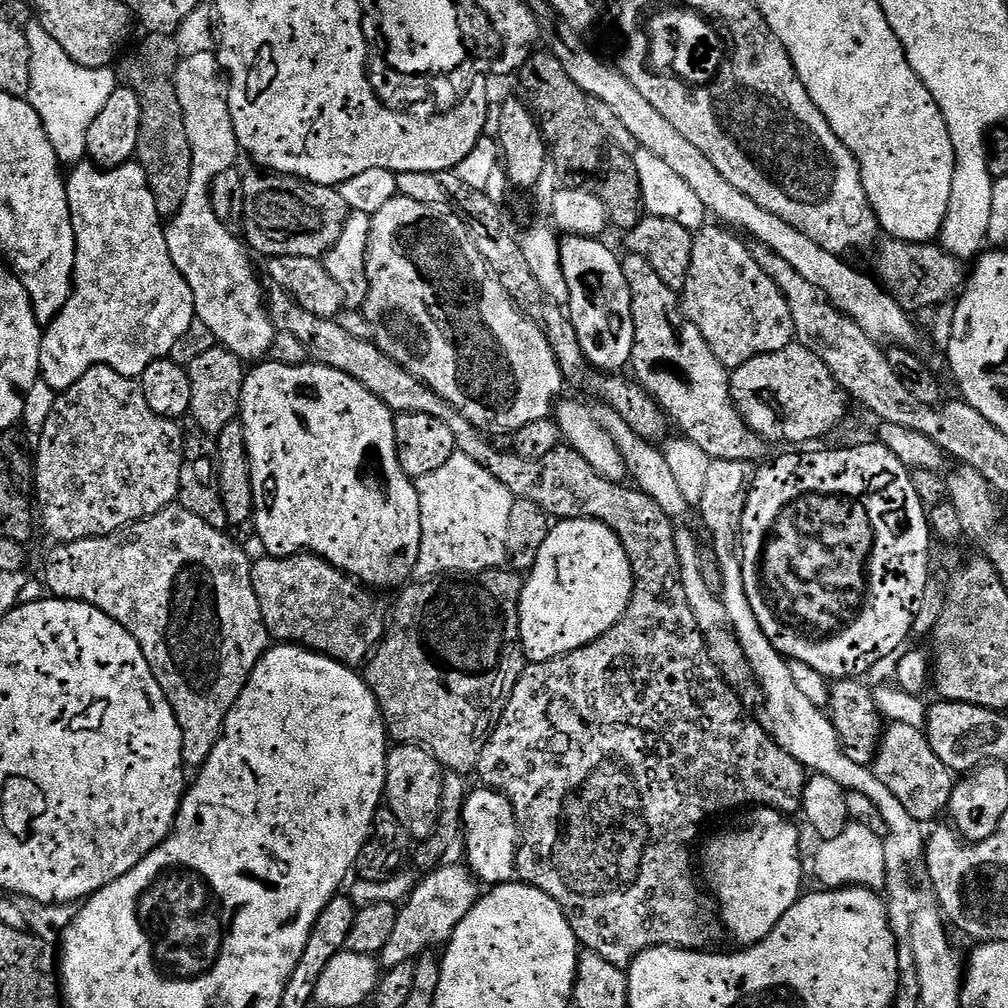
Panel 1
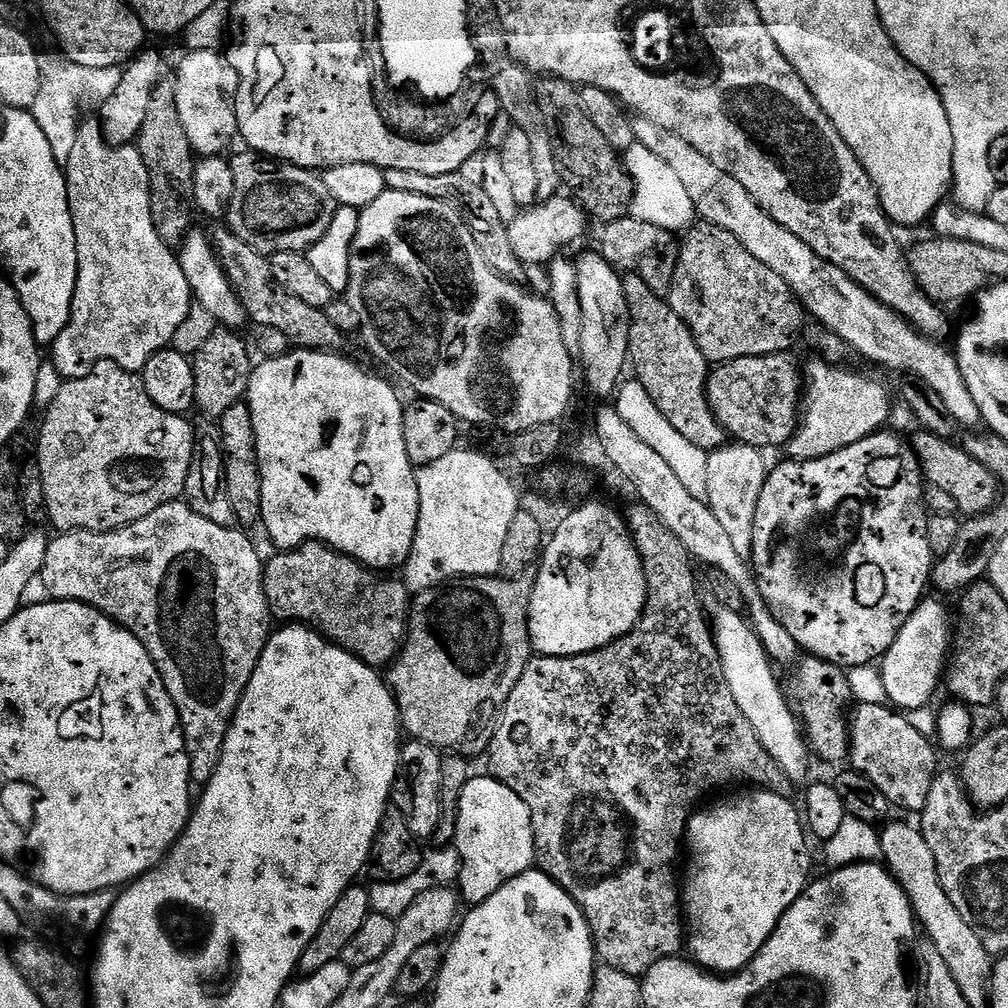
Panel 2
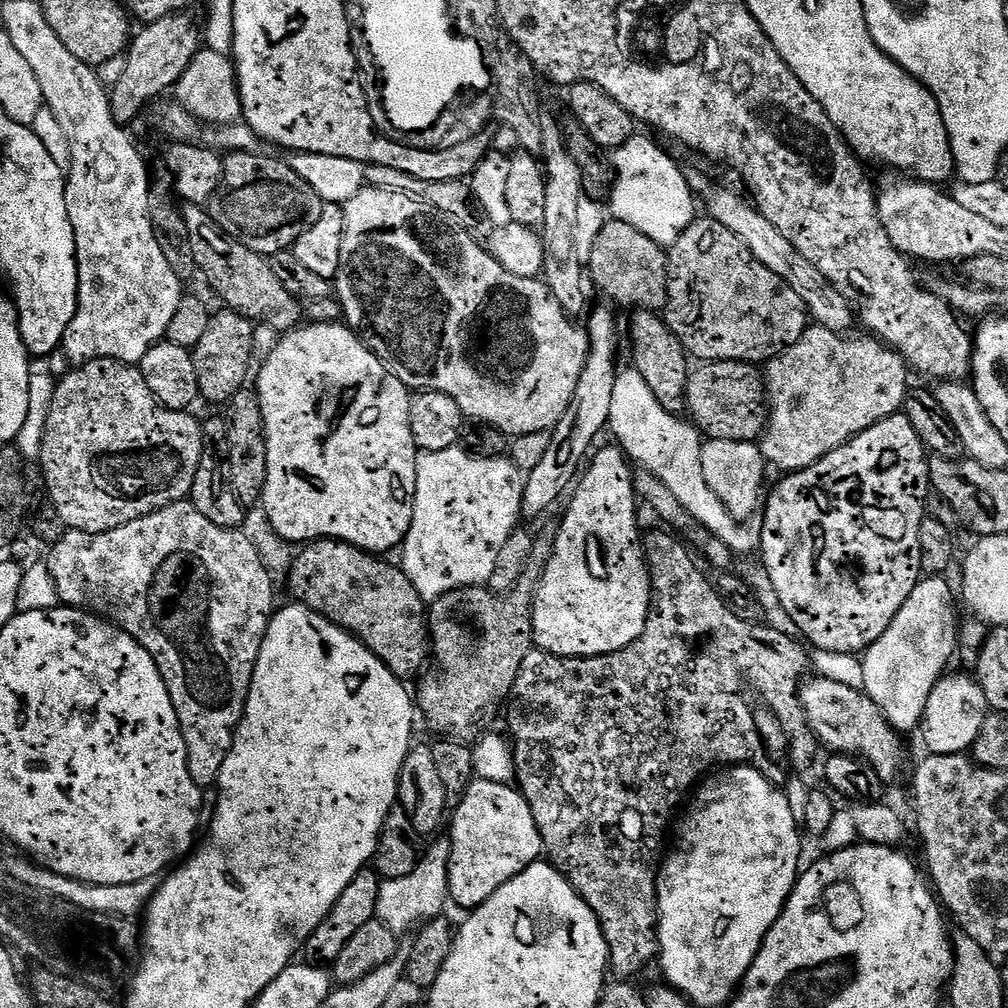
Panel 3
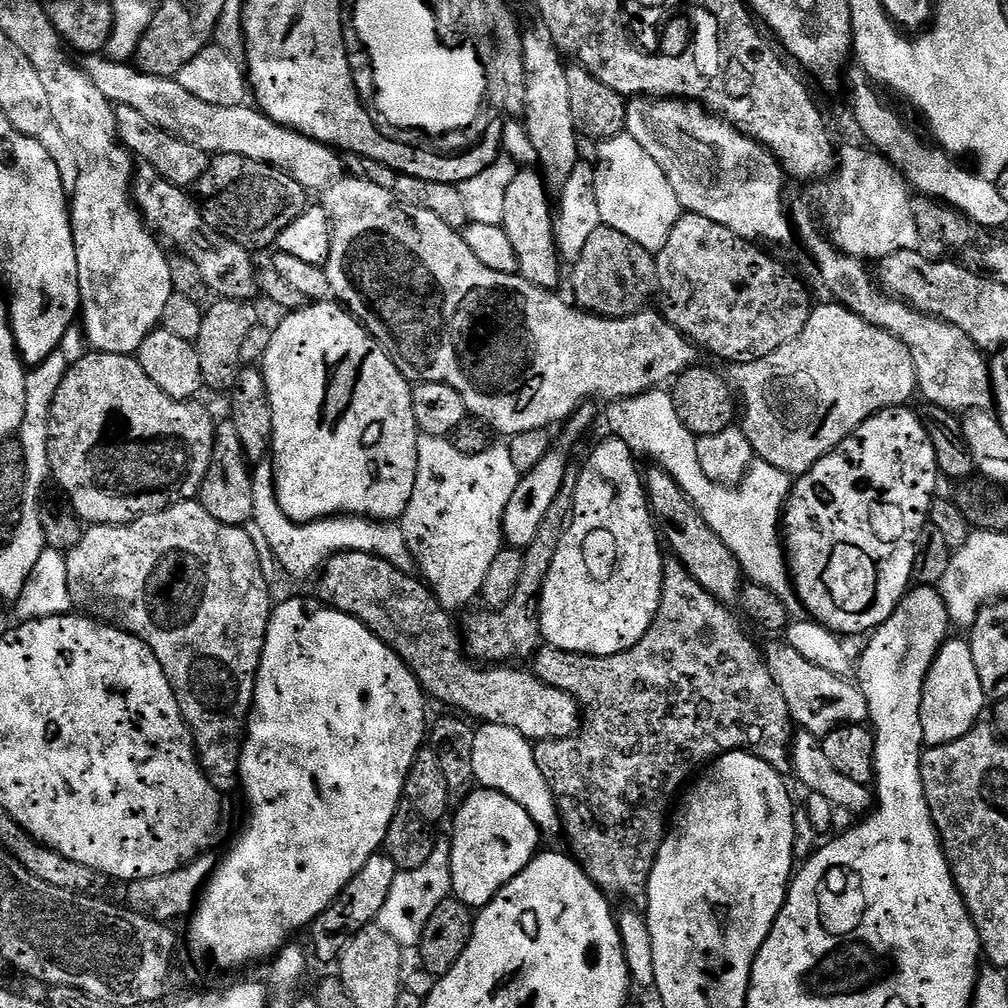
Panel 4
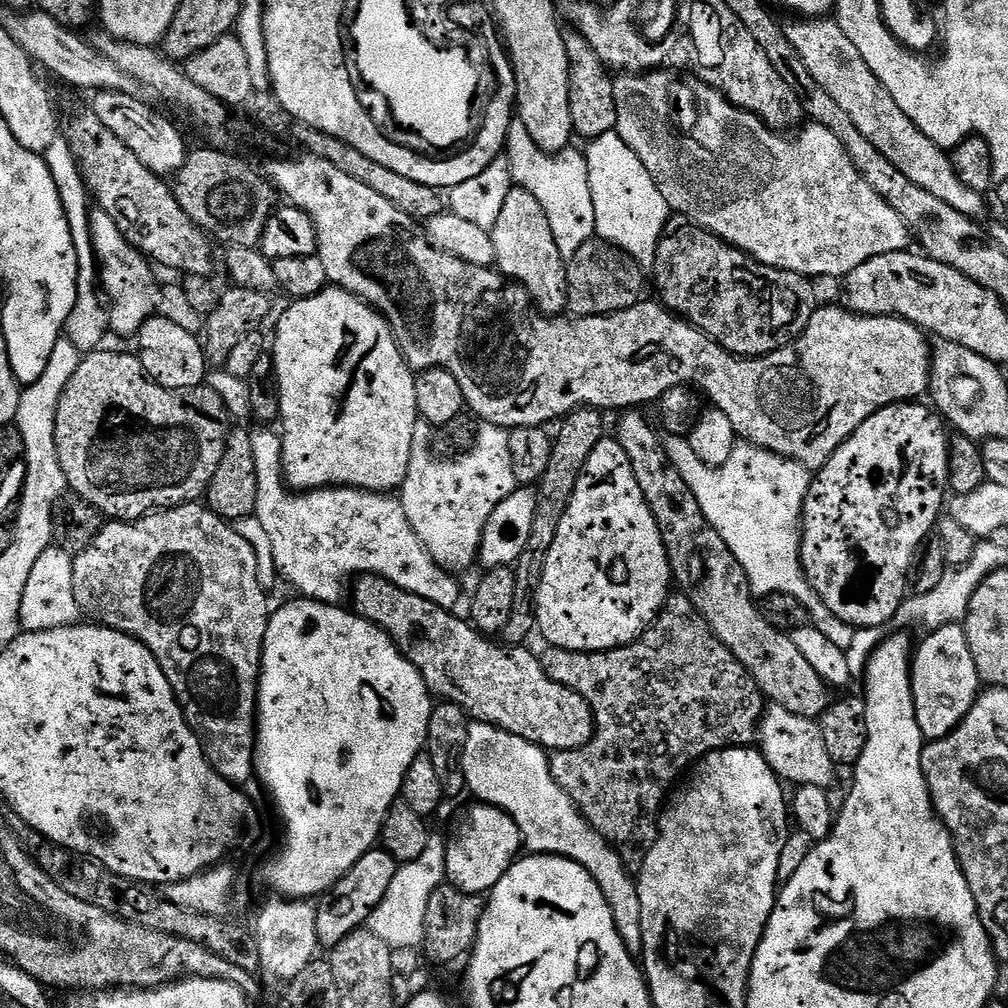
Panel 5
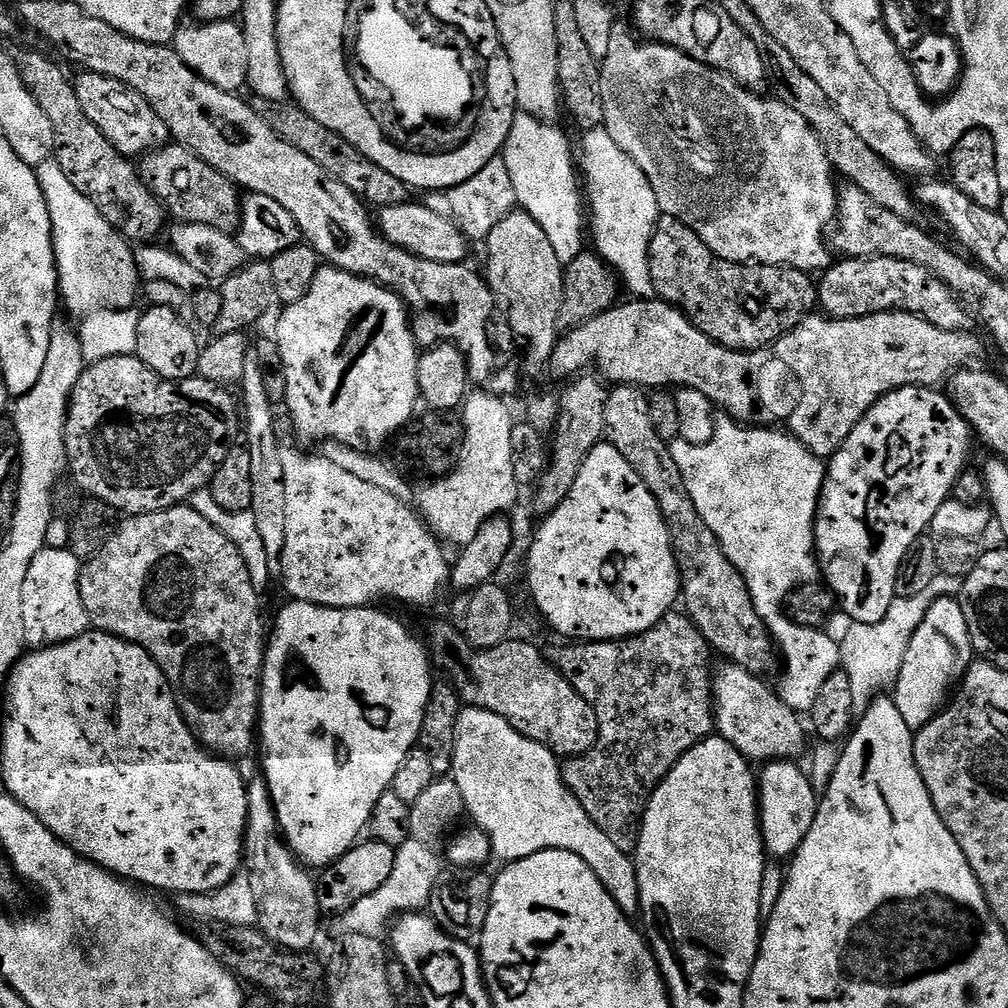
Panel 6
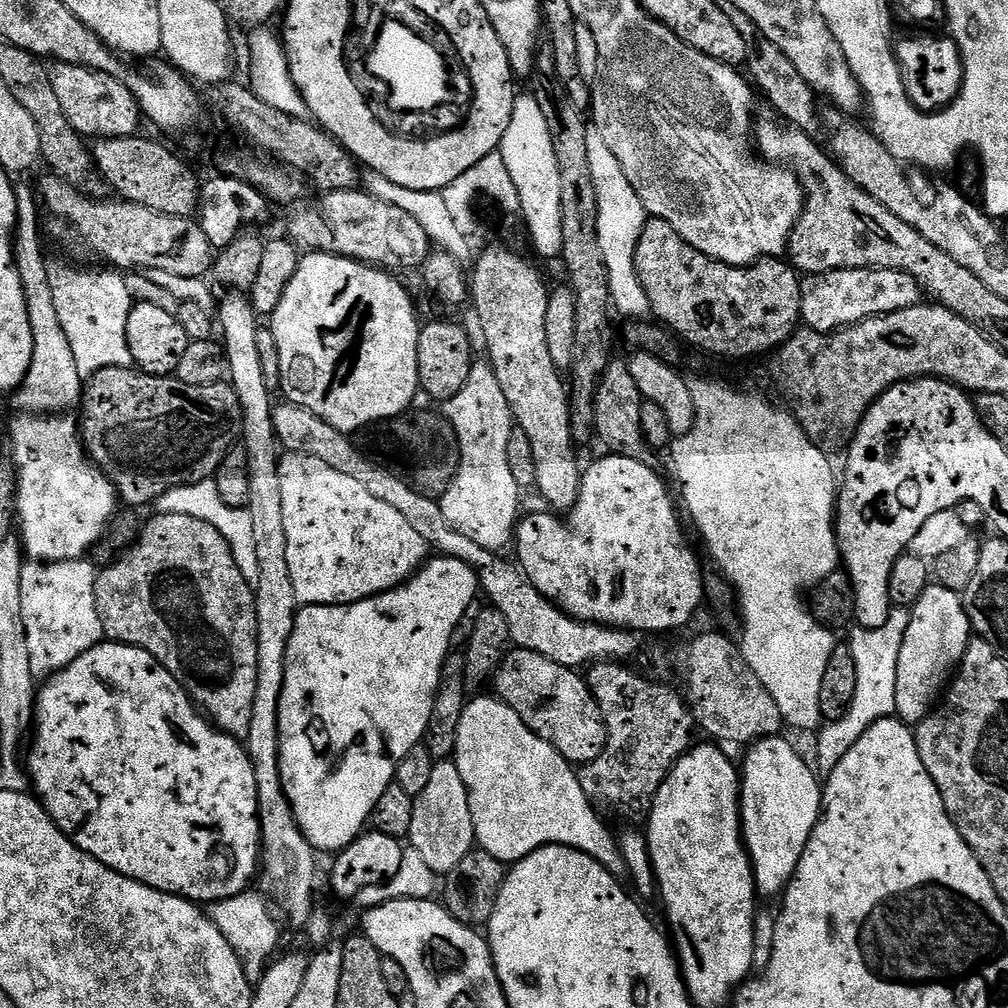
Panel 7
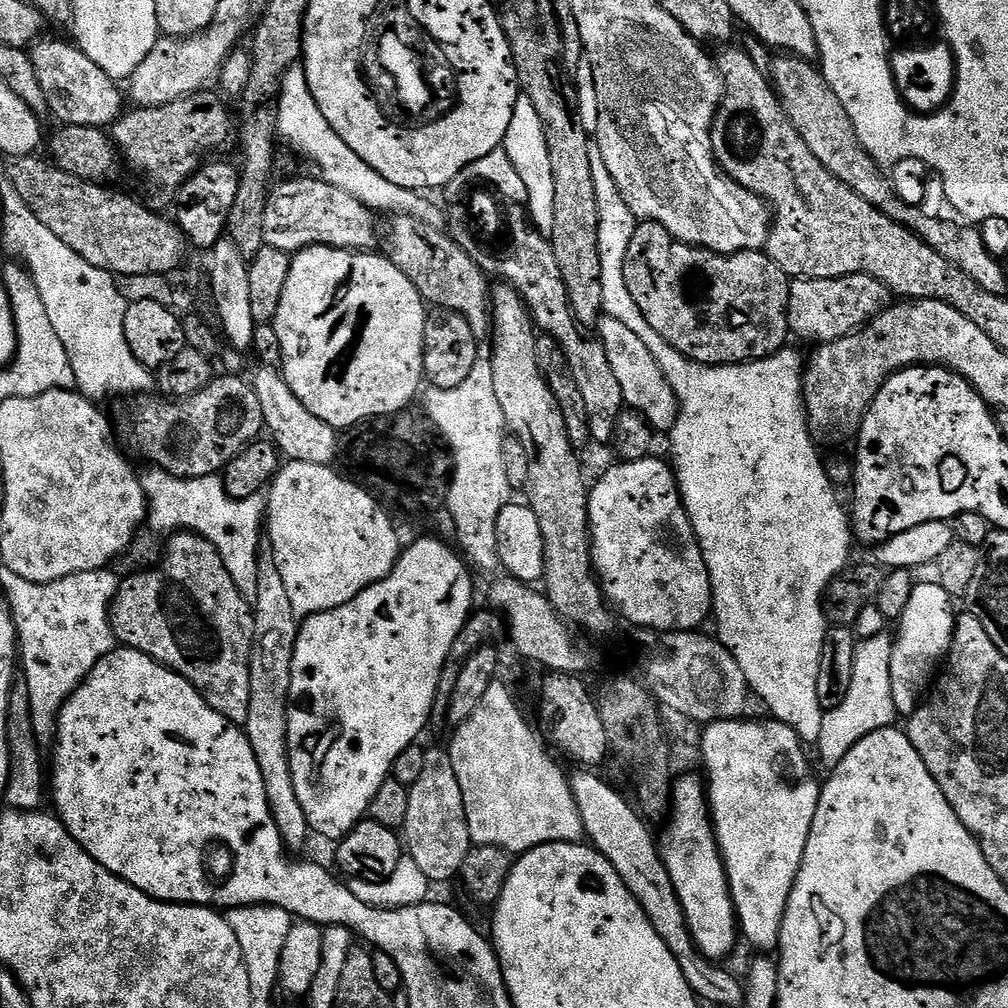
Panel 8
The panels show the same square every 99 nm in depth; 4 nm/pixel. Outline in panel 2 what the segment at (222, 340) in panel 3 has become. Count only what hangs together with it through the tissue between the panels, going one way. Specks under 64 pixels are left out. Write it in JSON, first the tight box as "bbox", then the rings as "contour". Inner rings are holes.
{"bbox":[192,327,254,418],"contour":[[[217,327],[214,334],[198,350],[198,354],[192,360],[194,370],[194,394],[196,395],[196,408],[199,415],[204,418],[219,418],[230,410],[230,406],[241,403],[248,395],[248,383],[252,377],[254,360],[248,357],[250,344],[240,337],[239,331]]]}

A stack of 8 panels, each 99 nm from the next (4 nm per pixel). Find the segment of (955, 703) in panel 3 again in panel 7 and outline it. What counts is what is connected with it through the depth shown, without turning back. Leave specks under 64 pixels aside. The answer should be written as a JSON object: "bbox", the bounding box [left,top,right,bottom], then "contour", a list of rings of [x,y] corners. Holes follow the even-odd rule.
{"bbox":[896,583,972,726],"contour":[[[933,583],[924,591],[922,598],[912,605],[906,638],[902,638],[898,653],[896,716],[905,724],[915,726],[933,711],[959,668],[960,659],[966,654],[966,646],[972,635],[972,623],[968,621],[961,593]]]}

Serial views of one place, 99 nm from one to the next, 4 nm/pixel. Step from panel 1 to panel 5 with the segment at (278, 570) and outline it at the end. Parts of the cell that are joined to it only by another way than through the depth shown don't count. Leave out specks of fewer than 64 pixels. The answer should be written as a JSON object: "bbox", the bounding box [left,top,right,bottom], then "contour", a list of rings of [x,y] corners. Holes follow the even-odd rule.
{"bbox":[350,574,596,753],"contour":[[[365,574],[355,577],[350,588],[350,600],[351,596],[351,607],[356,615],[378,626],[395,641],[401,654],[422,674],[433,697],[456,704],[468,715],[469,721],[500,728],[549,753],[584,748],[592,741],[592,733],[596,731],[592,707],[585,702],[582,694],[554,682],[554,678],[550,678],[550,674],[546,674],[540,665],[539,655],[535,651],[532,653],[528,646],[495,644],[492,641],[495,639],[477,632],[465,617],[463,620],[462,617],[455,616],[455,611],[434,606],[434,602],[418,598],[418,594],[410,594],[410,590],[402,590],[402,586],[396,586],[385,576]]]}

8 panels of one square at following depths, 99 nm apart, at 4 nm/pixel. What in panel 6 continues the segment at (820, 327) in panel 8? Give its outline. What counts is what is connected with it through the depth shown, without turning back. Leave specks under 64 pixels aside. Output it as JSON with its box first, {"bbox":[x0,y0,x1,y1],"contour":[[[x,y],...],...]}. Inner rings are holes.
{"bbox":[818,256,970,332],"contour":[[[861,256],[837,259],[832,267],[819,277],[818,304],[823,315],[833,320],[861,320],[864,316],[879,312],[909,312],[915,316],[921,316],[926,322],[947,332],[966,332],[970,328],[968,325],[969,309],[961,303],[948,285],[943,284],[928,268],[898,258]]]}

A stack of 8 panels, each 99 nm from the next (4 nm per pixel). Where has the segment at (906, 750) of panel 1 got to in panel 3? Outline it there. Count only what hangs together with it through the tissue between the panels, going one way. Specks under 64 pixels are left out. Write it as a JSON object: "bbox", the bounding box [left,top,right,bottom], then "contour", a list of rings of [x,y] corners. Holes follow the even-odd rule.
{"bbox":[800,678,904,782],"contour":[[[812,678],[800,689],[800,700],[805,708],[809,726],[819,743],[829,753],[859,756],[885,782],[896,780],[904,772],[904,744],[901,733],[878,710],[878,706],[864,691],[851,689],[839,682]]]}

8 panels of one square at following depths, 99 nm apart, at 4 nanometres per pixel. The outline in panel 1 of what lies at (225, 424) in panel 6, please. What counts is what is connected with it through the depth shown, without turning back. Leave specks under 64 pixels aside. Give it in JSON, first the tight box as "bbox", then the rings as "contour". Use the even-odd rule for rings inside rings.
{"bbox":[34,366,184,544],"contour":[[[94,366],[74,382],[65,392],[55,397],[52,409],[44,420],[44,429],[40,432],[40,445],[34,448],[34,489],[36,488],[36,500],[38,505],[38,520],[44,523],[44,528],[53,536],[53,541],[61,544],[89,540],[99,536],[110,536],[113,532],[121,531],[130,524],[137,524],[148,516],[158,514],[164,508],[171,508],[177,503],[180,495],[180,475],[182,474],[182,462],[184,461],[184,434],[181,425],[175,420],[167,420],[154,410],[150,410],[150,402],[146,402],[146,394],[142,390],[139,379],[118,374],[110,366]]]}

